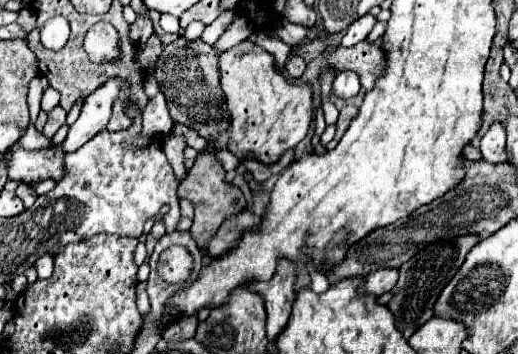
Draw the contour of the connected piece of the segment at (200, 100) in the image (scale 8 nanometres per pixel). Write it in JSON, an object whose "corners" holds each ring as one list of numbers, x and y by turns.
{"corners":[[185,37,165,45,155,63,155,79,159,81,161,93,167,99,167,107,175,123,193,127,207,141,217,139,217,149,227,147,231,115,225,103,225,95,219,87,219,63,211,45,199,39,187,41]]}

